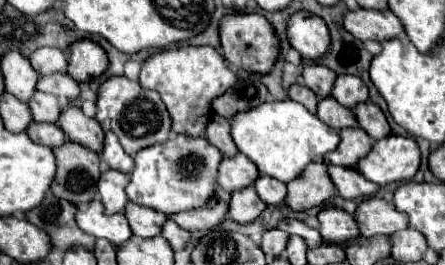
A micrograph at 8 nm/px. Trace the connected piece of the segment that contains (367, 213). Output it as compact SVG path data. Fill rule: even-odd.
M369 198L361 202L355 212L355 222L365 238L373 238L377 234L391 236L409 226L407 214L397 212L393 204L379 198Z

